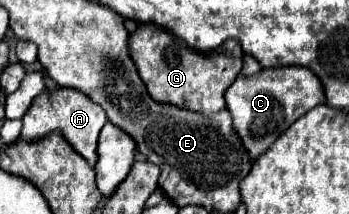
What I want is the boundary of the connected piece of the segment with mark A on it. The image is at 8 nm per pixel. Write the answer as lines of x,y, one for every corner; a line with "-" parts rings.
61,87
57,91
45,91
39,97
35,97
33,105
29,107
29,111
23,117
21,137
25,137
25,141
31,143
31,141
39,141
41,137
47,137
53,131
61,131
61,135
69,141
69,145
81,157
85,157
91,167
95,167
95,163
97,163
97,139
99,139
99,133
101,133
105,123
107,123
107,115
99,105
95,105
89,97
85,97
77,89

